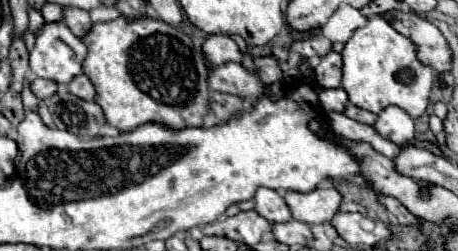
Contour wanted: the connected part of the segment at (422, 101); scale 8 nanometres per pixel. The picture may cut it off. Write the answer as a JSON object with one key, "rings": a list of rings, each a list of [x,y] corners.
{"rings":[[[370,17],[362,29],[354,31],[354,35],[344,45],[342,61],[344,75],[340,87],[346,91],[352,105],[372,113],[378,113],[388,105],[404,109],[410,117],[420,117],[426,113],[434,73],[430,67],[424,67],[418,61],[416,45],[394,31],[384,17]]]}

